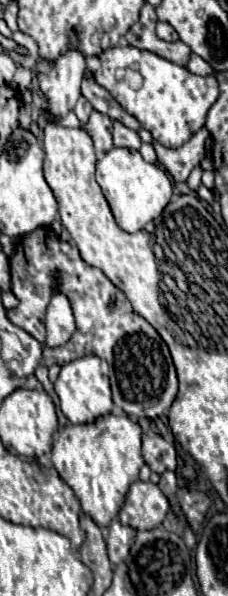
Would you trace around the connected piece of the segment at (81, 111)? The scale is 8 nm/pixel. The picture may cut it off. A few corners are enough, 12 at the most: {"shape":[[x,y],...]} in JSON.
{"shape":[[80,97],[74,113],[82,125],[92,113],[92,105],[88,105],[86,97]]}

